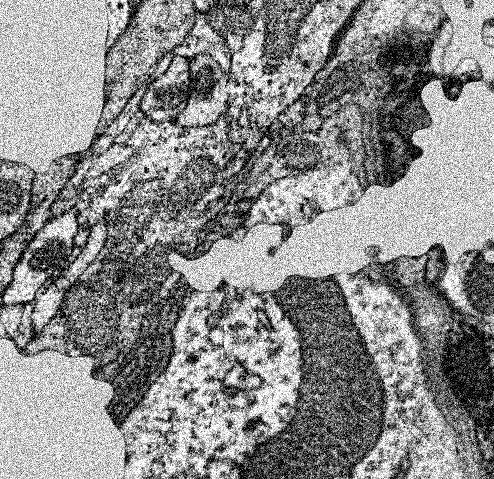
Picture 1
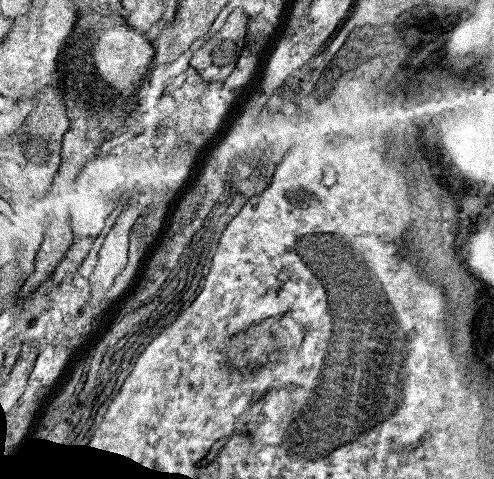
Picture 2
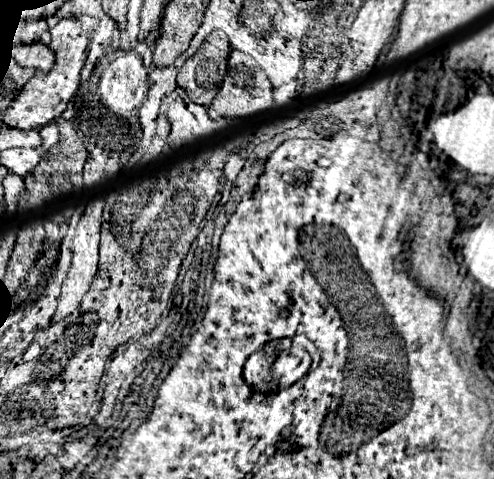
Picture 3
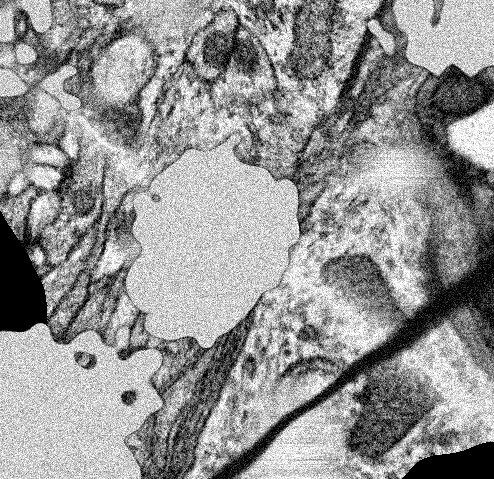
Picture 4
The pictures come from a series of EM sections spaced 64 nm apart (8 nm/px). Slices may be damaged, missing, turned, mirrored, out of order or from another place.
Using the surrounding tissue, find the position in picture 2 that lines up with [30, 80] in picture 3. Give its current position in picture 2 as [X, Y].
[11, 36]

